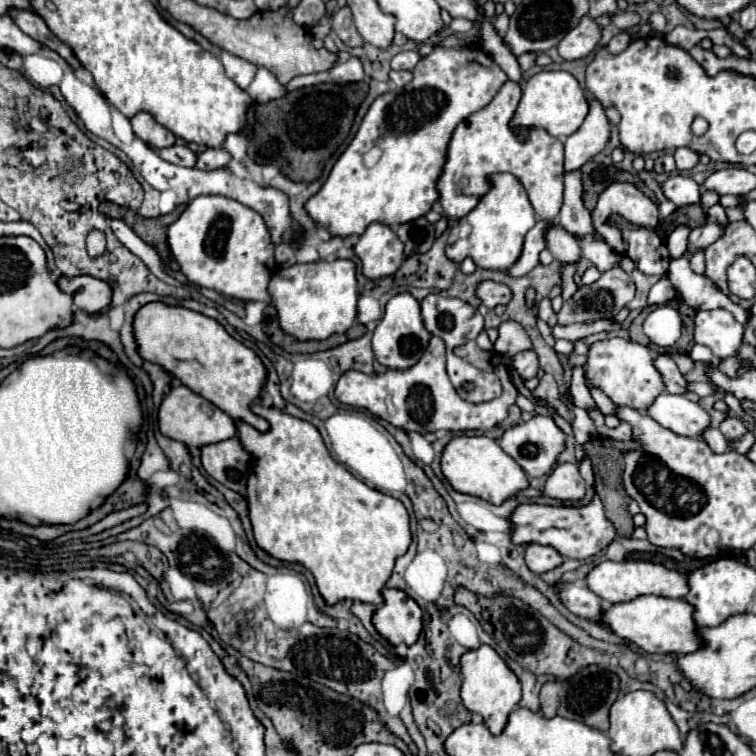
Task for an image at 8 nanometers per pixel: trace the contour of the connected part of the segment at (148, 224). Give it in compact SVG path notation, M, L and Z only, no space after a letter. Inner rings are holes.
M103 202L99 206L99 210L101 210L101 214L105 214L109 218L123 220L127 226L133 228L133 232L141 240L145 240L147 244L155 246L155 250L165 252L167 254L167 262L171 260L171 250L169 250L169 244L167 244L167 228L169 228L169 224L173 224L179 218L179 214L183 212L183 206L179 206L175 212L167 214L163 218L141 218L133 210L117 206L113 202Z

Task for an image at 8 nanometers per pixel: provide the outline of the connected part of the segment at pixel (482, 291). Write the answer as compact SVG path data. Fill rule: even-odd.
M483 280L477 284L477 298L487 306L495 308L497 304L509 304L511 294L505 284L497 284L491 280Z

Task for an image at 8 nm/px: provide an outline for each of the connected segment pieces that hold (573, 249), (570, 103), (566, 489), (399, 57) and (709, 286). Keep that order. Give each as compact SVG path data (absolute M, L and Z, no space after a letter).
M555 226L553 230L549 230L547 238L549 238L547 250L561 264L577 264L581 260L581 248L577 246L577 240L565 228Z
M543 70L525 82L523 98L511 124L517 132L521 132L521 128L539 126L549 134L553 134L555 138L565 140L567 136L577 132L587 112L589 112L589 100L573 74L563 70Z
M559 464L547 478L543 494L555 500L581 500L585 496L585 482L575 464Z
M407 50L407 52L399 52L393 56L391 60L391 68L393 70L413 70L413 66L419 62L419 54L415 50Z
M677 258L671 262L669 272L667 272L669 280L673 282L677 296L689 304L695 310L709 310L709 308L725 308L729 312L733 312L733 316L737 318L737 322L745 324L749 322L749 314L745 314L743 308L739 308L737 304L733 304L717 286L711 278L695 274L689 268L689 260L687 258Z

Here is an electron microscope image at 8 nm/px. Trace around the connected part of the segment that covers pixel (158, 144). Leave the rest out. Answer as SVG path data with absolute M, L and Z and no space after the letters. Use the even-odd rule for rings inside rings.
M145 112L137 114L135 118L131 118L131 124L133 124L135 136L141 138L151 148L157 148L157 150L169 148L177 140L169 130L165 130L161 124L153 122L153 118L149 114L145 114Z

